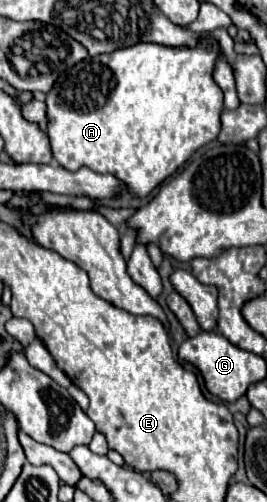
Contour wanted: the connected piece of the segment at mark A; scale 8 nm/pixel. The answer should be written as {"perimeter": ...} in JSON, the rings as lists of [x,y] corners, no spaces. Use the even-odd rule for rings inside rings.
{"perimeter":[[[202,33],[200,41],[196,47],[192,49],[172,49],[166,45],[156,45],[156,43],[140,43],[140,45],[132,45],[128,49],[116,49],[112,53],[104,53],[100,57],[88,57],[80,63],[76,63],[62,79],[60,83],[56,81],[54,87],[50,89],[48,97],[46,97],[46,105],[48,105],[48,137],[50,137],[50,147],[52,147],[52,155],[54,159],[68,171],[76,171],[80,167],[90,167],[96,173],[112,173],[118,179],[122,179],[128,185],[128,191],[138,195],[138,197],[146,197],[156,185],[160,185],[166,177],[170,177],[180,165],[184,165],[184,161],[202,145],[206,145],[208,141],[216,139],[220,133],[220,113],[222,113],[222,91],[220,87],[214,83],[212,73],[214,73],[214,63],[216,59],[222,55],[220,45],[216,41],[216,37],[212,33]]]}

